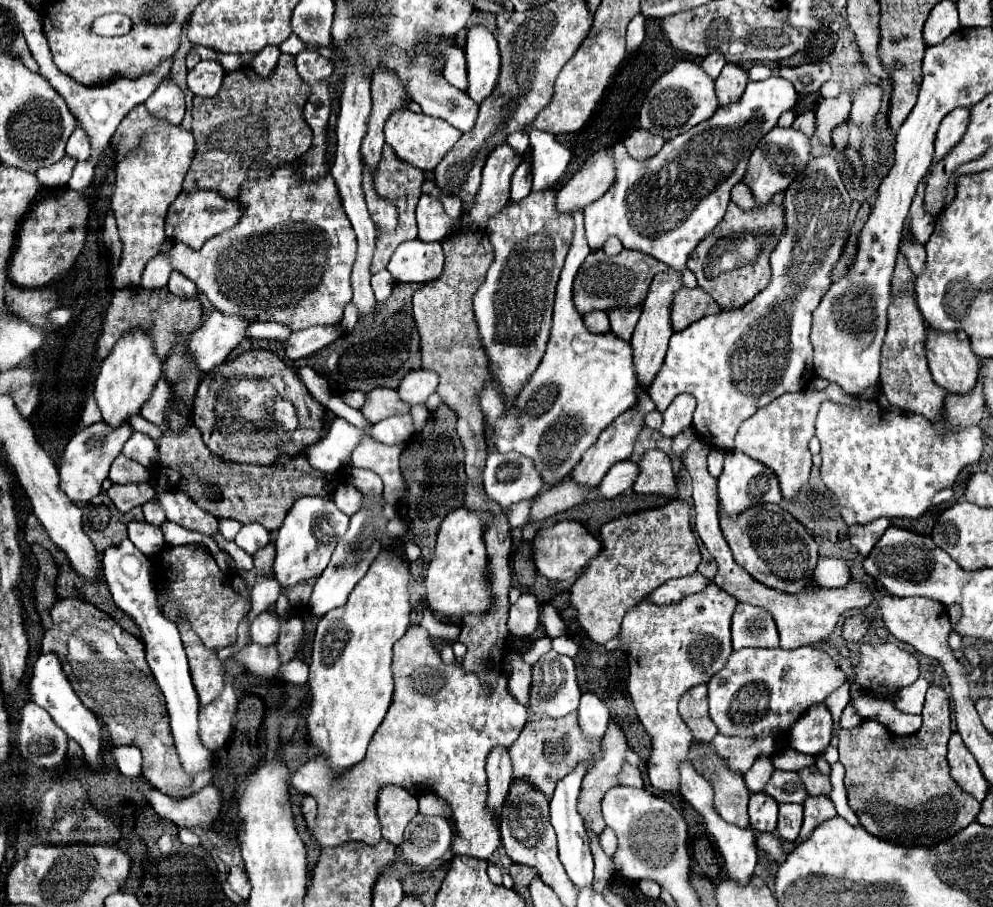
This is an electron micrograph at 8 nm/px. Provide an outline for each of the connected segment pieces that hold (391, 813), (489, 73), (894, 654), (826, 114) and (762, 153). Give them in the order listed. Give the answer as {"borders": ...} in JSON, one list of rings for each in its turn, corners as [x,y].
{"borders":[[[[383,787],[377,799],[377,813],[383,825],[383,837],[401,847],[407,823],[417,815],[417,799],[399,787]]],[[[475,23],[467,27],[465,39],[465,55],[467,55],[467,73],[469,73],[469,97],[481,103],[495,89],[495,81],[499,75],[499,49],[495,37],[489,33],[485,23]]],[[[895,643],[883,645],[861,645],[861,661],[855,665],[851,683],[865,687],[865,691],[883,691],[885,685],[895,691],[911,685],[919,677],[917,659],[899,649]]],[[[839,93],[837,97],[823,99],[817,107],[817,137],[823,145],[831,145],[831,131],[839,123],[849,117],[851,99],[847,93]]],[[[773,127],[755,147],[755,151],[749,159],[747,173],[743,177],[743,181],[753,191],[757,205],[767,205],[777,191],[787,189],[787,185],[803,171],[803,167],[807,165],[807,159],[811,159],[811,151],[813,151],[811,139],[805,133],[795,131],[791,127],[787,127],[787,129],[785,127]]]]}

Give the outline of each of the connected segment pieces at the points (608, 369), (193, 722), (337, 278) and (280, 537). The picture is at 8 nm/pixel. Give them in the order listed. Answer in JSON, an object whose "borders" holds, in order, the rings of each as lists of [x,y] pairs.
{"borders":[[[[573,213],[575,237],[569,247],[553,305],[553,329],[547,343],[547,351],[531,375],[527,387],[519,393],[515,405],[501,417],[501,395],[497,387],[487,381],[479,393],[481,411],[491,427],[491,449],[499,453],[517,451],[535,461],[545,483],[559,483],[577,465],[581,453],[597,441],[599,433],[615,421],[627,407],[635,403],[639,377],[635,375],[633,347],[629,341],[615,337],[613,331],[591,333],[583,325],[583,317],[577,313],[571,301],[571,281],[579,265],[591,253],[585,231],[583,213]]],[[[123,539],[119,545],[111,545],[103,551],[103,573],[105,573],[105,583],[109,585],[109,591],[113,595],[115,605],[133,619],[141,633],[141,641],[145,645],[145,657],[147,663],[155,675],[157,685],[161,687],[171,719],[171,733],[175,737],[177,753],[181,757],[183,767],[189,773],[199,773],[209,767],[211,753],[201,745],[199,741],[199,731],[197,731],[197,711],[199,711],[199,701],[195,687],[189,677],[189,665],[185,657],[183,643],[179,639],[177,625],[163,617],[163,611],[159,609],[159,599],[157,599],[157,589],[155,589],[155,573],[153,565],[149,559],[131,545],[129,539]]],[[[299,159],[295,161],[285,161],[285,163],[279,163],[277,169],[273,169],[273,173],[269,177],[257,177],[253,181],[243,181],[241,189],[239,189],[239,195],[235,201],[239,201],[239,207],[243,209],[243,215],[239,219],[237,225],[233,225],[231,229],[211,237],[199,251],[193,251],[189,247],[183,247],[183,245],[173,245],[173,251],[167,255],[167,257],[153,257],[147,265],[145,265],[145,271],[141,275],[141,287],[143,289],[159,289],[159,287],[165,287],[167,285],[167,277],[171,273],[171,269],[183,273],[185,277],[189,277],[197,289],[213,303],[213,307],[221,313],[227,313],[227,315],[241,315],[241,317],[247,317],[249,321],[277,321],[277,323],[283,323],[283,325],[289,325],[293,331],[299,331],[299,329],[307,329],[311,325],[335,325],[341,321],[343,317],[343,309],[345,305],[351,301],[351,265],[355,261],[355,251],[357,251],[357,241],[355,241],[355,231],[353,227],[349,225],[349,219],[343,211],[343,205],[341,205],[341,195],[337,191],[337,185],[335,185],[335,179],[329,175],[325,177],[319,177],[315,181],[303,181],[303,175],[299,175],[299,165],[297,165]]],[[[329,495],[297,499],[275,537],[277,557],[273,569],[275,569],[275,579],[281,583],[281,587],[289,587],[319,577],[329,563],[329,555],[335,543],[339,543],[339,539],[347,531],[347,525],[349,517],[335,505],[335,501]]]]}

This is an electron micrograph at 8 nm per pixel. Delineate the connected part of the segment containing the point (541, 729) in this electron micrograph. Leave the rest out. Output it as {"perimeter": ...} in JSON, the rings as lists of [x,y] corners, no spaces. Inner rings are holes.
{"perimeter":[[[577,711],[559,718],[551,718],[545,714],[532,715],[525,724],[525,729],[521,731],[517,743],[511,745],[509,751],[513,761],[513,777],[525,777],[537,789],[541,789],[547,799],[551,799],[557,781],[561,781],[567,773],[571,773],[571,769],[575,769],[583,759],[603,757],[601,739],[597,741],[583,735]]]}

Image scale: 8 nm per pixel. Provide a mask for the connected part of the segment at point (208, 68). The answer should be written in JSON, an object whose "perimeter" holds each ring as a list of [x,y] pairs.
{"perimeter":[[[199,61],[187,73],[187,87],[193,91],[193,95],[213,97],[221,87],[223,75],[225,71],[217,61]]]}

